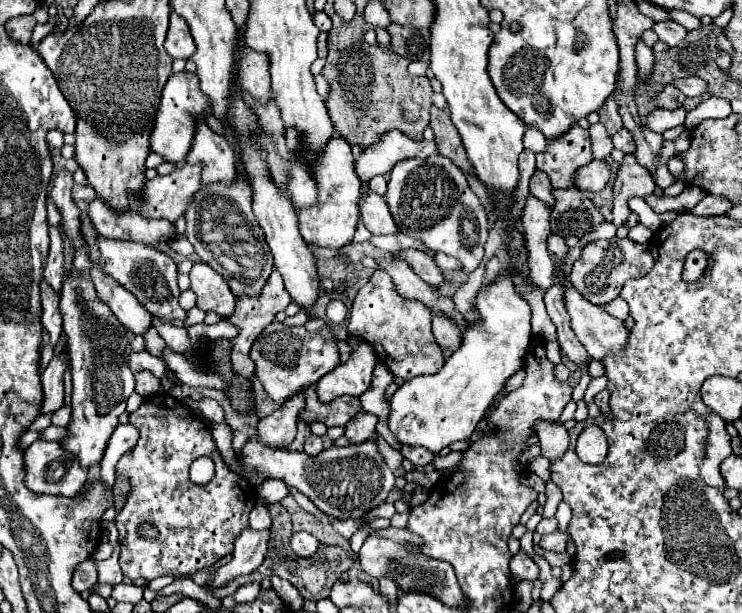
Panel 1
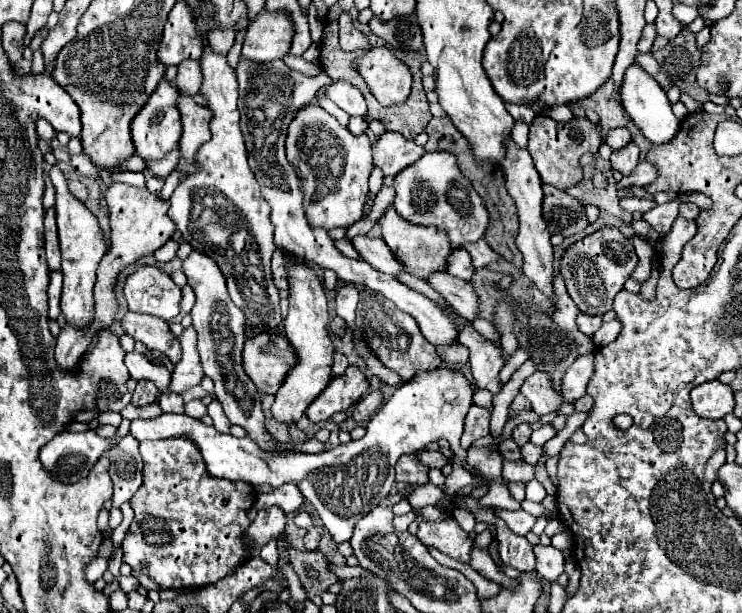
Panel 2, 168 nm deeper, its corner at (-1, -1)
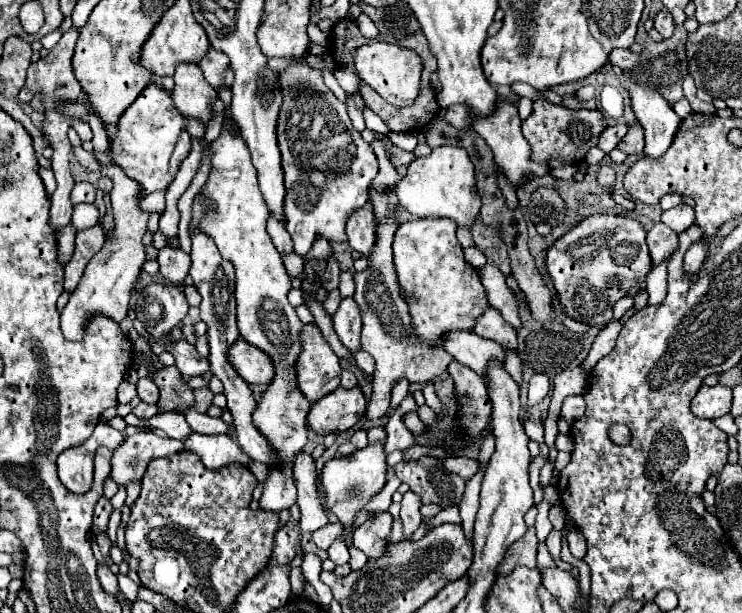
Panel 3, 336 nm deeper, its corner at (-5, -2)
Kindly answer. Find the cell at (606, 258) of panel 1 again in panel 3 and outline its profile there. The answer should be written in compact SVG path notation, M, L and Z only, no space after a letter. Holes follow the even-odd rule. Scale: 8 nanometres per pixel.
M592 214L570 228L558 238L546 254L546 268L552 276L558 300L568 318L584 322L588 326L606 326L612 322L612 308L624 296L636 296L646 286L646 276L652 270L652 258L646 246L646 230L638 220L614 216L614 214Z

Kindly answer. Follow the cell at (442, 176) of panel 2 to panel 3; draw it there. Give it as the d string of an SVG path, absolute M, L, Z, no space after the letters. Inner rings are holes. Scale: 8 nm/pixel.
M442 146L434 148L430 156L416 158L410 166L406 176L396 184L396 194L402 210L408 210L416 218L450 218L458 226L472 226L480 200L474 188L474 168L468 158L468 152L458 146Z

